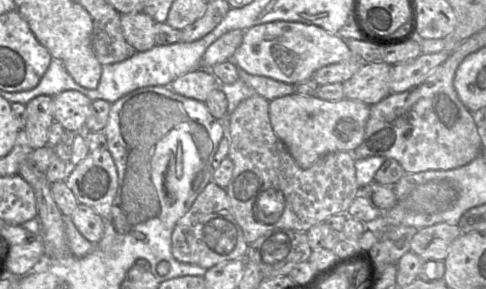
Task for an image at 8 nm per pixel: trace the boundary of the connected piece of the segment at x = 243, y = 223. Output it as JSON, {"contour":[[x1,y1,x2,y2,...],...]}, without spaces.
{"contour":[[258,94,241,101,230,116,228,157,233,162,234,169,225,189,233,216,248,245,275,228,307,232,312,226,324,222,332,215,346,213,358,195,359,186,352,152,329,153,311,167,302,169,272,129,269,101]]}

